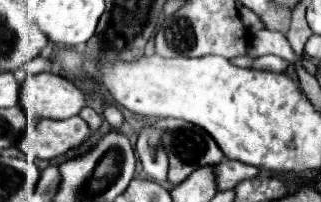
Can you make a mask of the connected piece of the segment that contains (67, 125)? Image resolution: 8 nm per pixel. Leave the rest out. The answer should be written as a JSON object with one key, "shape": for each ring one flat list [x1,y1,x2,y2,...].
{"shape":[[81,116,69,120,39,120,37,128,23,136,19,148,23,152,29,150,35,158,51,160,81,146,89,136,91,128]]}

